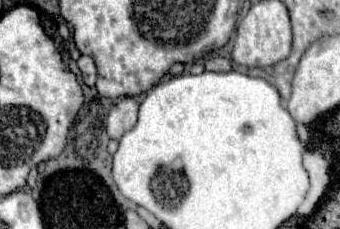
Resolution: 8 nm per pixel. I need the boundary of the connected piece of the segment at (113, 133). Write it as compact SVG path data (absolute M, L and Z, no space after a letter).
M132 97L120 99L108 115L108 125L106 131L114 141L120 141L120 137L136 125L136 115L138 115L138 103Z

